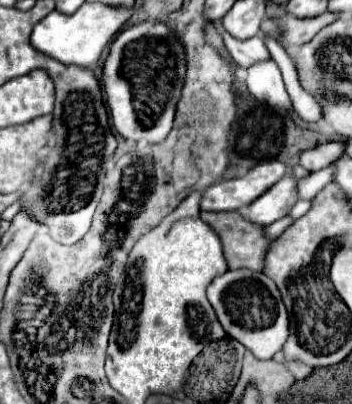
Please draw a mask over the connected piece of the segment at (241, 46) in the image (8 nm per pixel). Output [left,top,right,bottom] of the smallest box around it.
[213,20,269,68]

